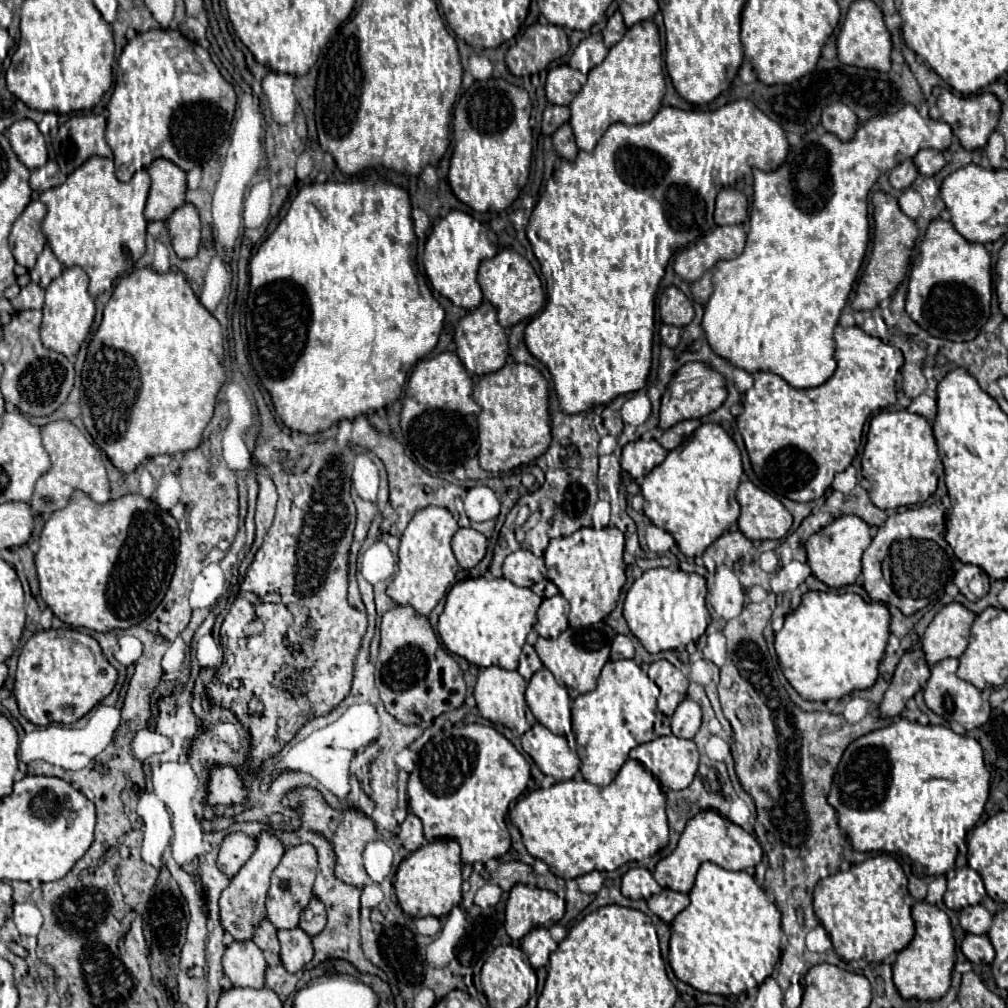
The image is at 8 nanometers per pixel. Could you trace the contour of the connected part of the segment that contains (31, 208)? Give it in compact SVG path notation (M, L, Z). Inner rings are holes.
M34 200L26 206L22 216L12 226L10 244L14 258L18 264L22 264L28 270L34 268L36 258L46 244L46 238L40 230L44 216L46 216L46 206L40 200Z

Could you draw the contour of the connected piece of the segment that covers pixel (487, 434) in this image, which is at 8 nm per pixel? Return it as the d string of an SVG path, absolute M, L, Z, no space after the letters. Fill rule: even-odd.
M506 364L494 374L484 376L474 388L474 402L482 408L478 416L478 460L486 472L510 472L544 454L550 446L550 416L548 416L548 382L544 376L526 364Z

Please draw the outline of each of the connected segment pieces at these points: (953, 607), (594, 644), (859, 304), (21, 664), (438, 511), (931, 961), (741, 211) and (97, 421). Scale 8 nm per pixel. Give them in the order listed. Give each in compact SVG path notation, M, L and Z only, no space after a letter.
M946 604L934 620L928 624L922 638L922 654L928 666L938 664L944 658L958 658L968 646L970 626L974 614L962 604Z
M598 622L588 628L578 628L578 630L568 628L554 640L538 638L534 648L536 648L542 664L554 674L556 682L560 686L566 686L570 698L578 698L580 694L594 690L604 664L610 660L610 644L612 644L614 636L616 636L616 632L606 622Z
M874 192L872 204L874 204L874 222L876 222L874 244L872 244L872 254L866 264L866 270L856 288L856 298L852 302L854 310L874 310L882 300L894 294L896 286L904 280L908 272L910 250L914 246L914 240L918 238L916 222L898 208L898 202L894 196L886 192Z
M74 628L44 630L34 634L22 648L16 670L14 696L20 714L36 724L72 724L106 698L118 680L116 668L102 656L100 644Z
M428 506L414 514L410 524L406 526L402 534L402 542L398 548L398 572L394 580L388 584L386 594L398 604L398 606L412 606L418 616L428 616L438 600L442 600L448 592L448 588L456 582L458 562L452 554L450 540L456 534L458 524L454 516L446 508Z
M916 902L912 908L912 918L916 924L916 936L914 940L898 952L896 962L894 962L894 986L902 994L902 998L910 1000L940 1000L952 980L952 968L956 962L956 942L953 936L953 929L950 918L946 916L944 910L926 904L926 902Z
M723 188L715 201L714 221L717 225L742 224L748 218L747 197L733 188Z
M140 268L134 270L130 276L122 278L116 288L114 294L110 296L106 308L104 308L104 318L102 324L98 328L98 332L92 336L90 346L88 346L88 356L82 368L82 420L86 430L90 432L90 436L94 438L94 442L106 452L106 456L110 458L110 462L120 470L120 472L134 472L146 458L158 456L158 454L168 454L174 456L176 452L188 452L194 450L200 444L202 432L208 426L212 414L214 414L214 404L216 404L216 394L222 388L224 380L226 380L226 372L222 366L222 358L224 358L224 344L222 344L222 328L218 324L218 320L200 304L200 300L196 298L196 294L192 292L190 284L186 282L186 278L180 272L166 272L166 274L158 274L152 268Z

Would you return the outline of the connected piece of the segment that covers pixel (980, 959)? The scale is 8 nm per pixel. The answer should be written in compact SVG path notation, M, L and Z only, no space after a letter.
M966 934L960 948L972 964L990 964L994 960L994 948L986 934Z

